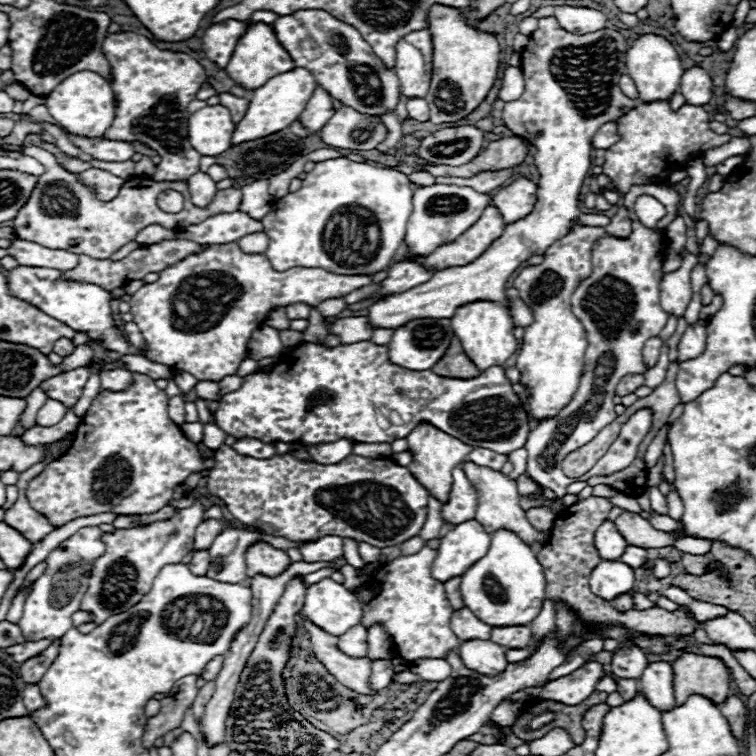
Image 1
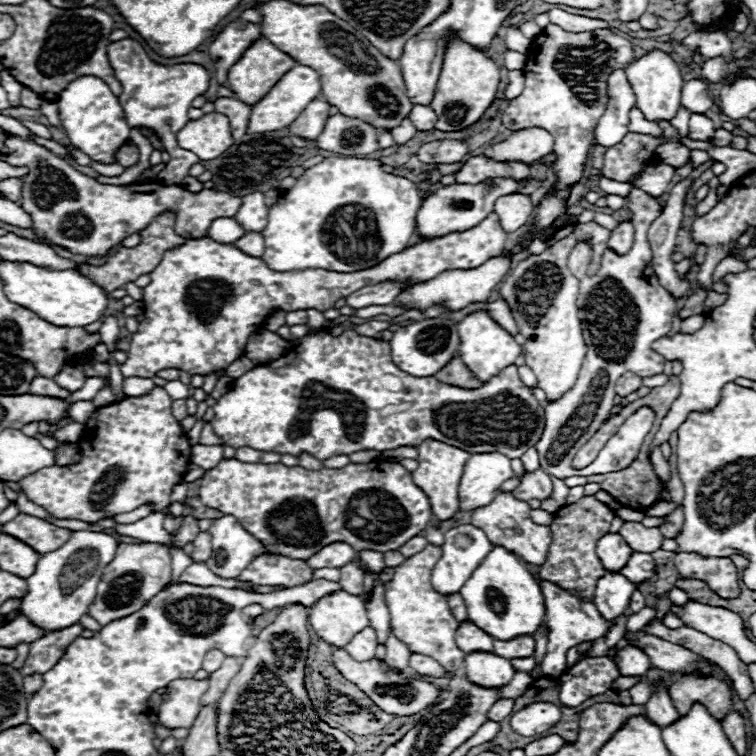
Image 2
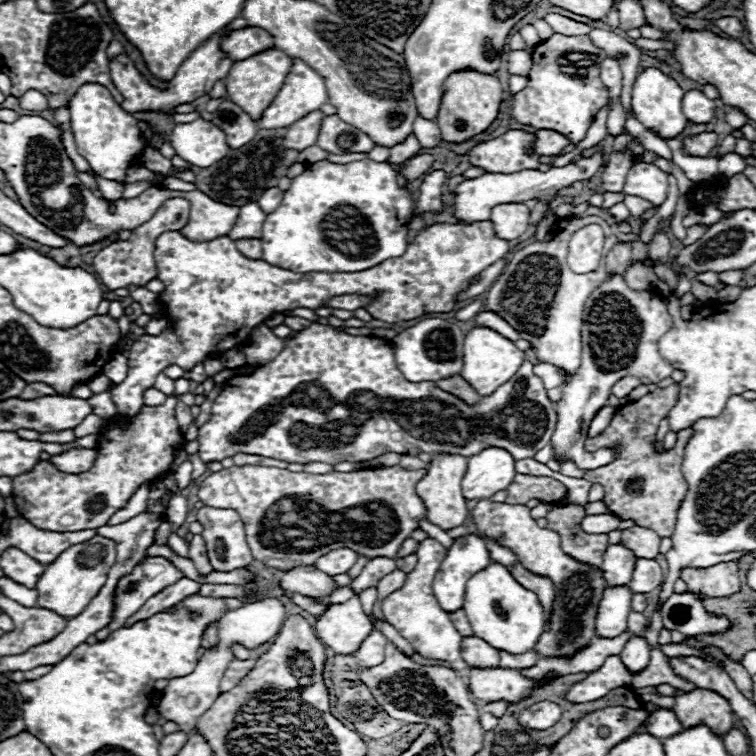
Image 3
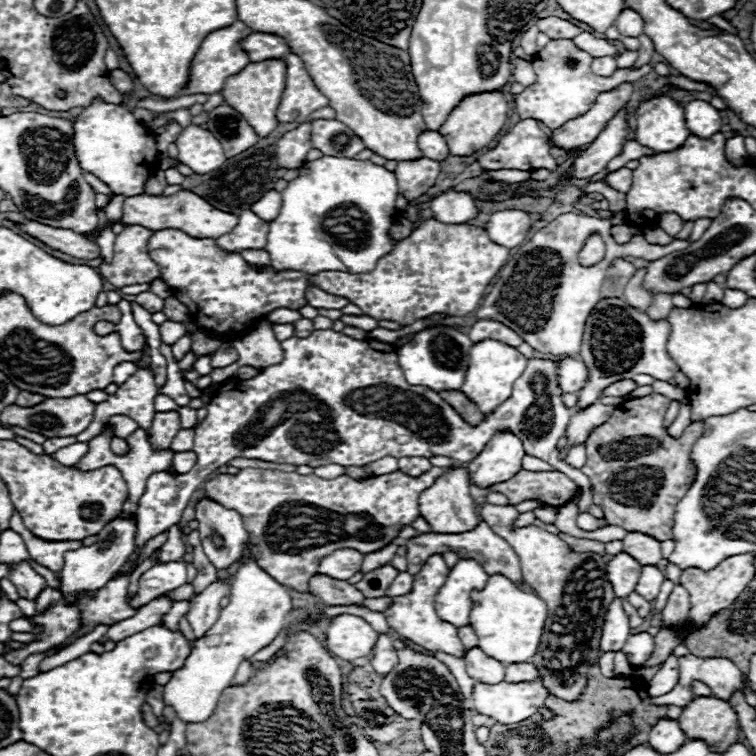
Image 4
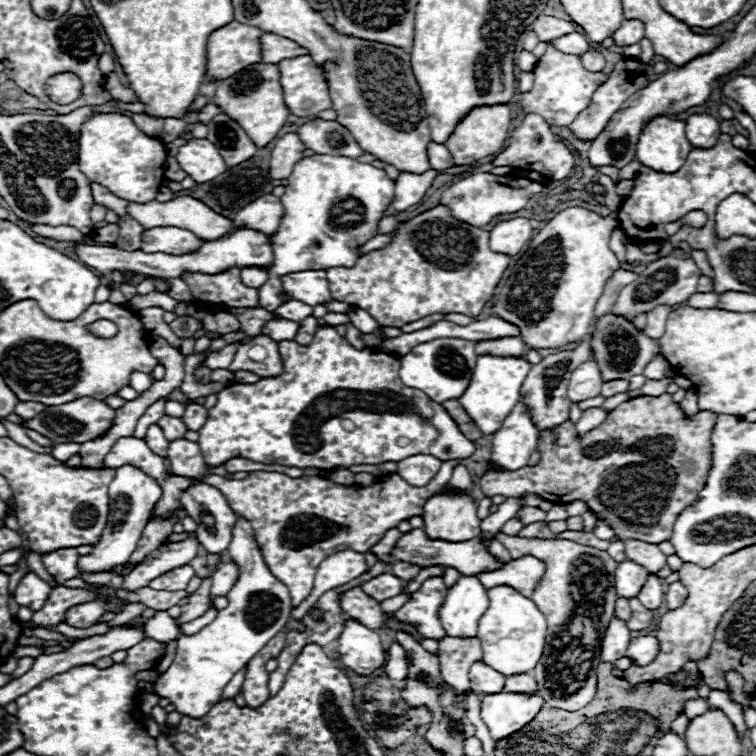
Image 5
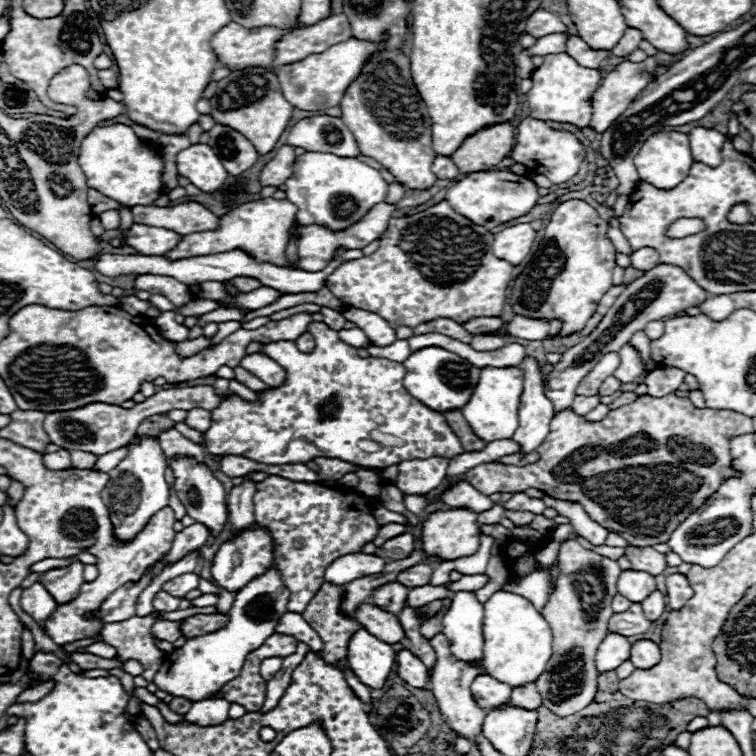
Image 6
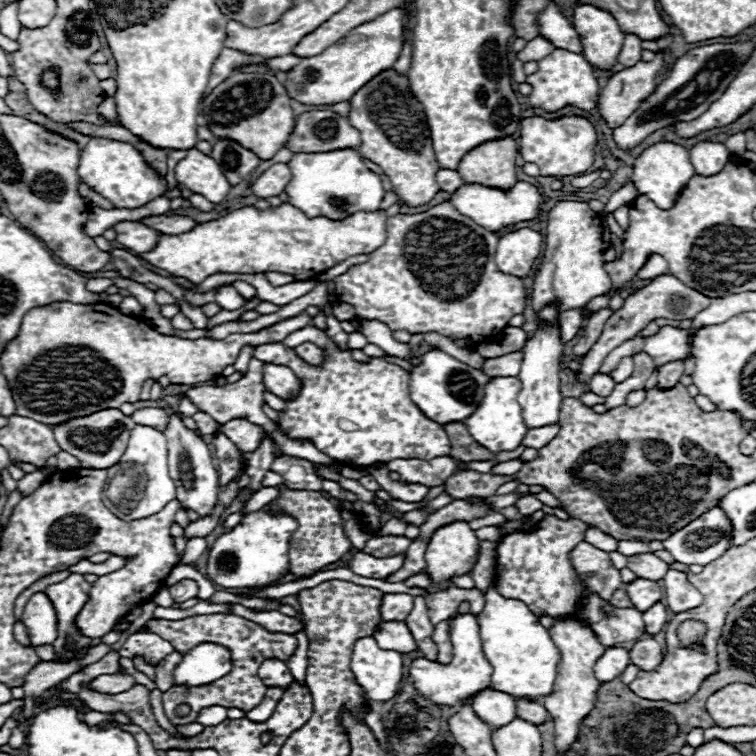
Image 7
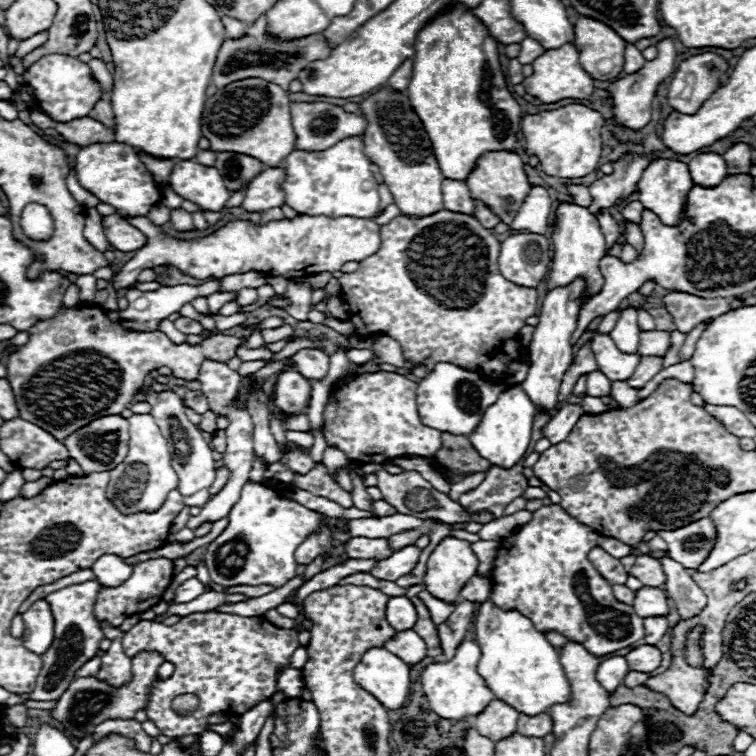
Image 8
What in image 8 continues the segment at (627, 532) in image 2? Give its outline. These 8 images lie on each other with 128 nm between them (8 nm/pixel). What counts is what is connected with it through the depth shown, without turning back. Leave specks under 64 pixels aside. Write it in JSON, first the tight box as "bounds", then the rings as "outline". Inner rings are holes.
{"bounds":[630,554,666,588],"outline":[[[646,554],[636,556],[636,562],[630,568],[630,574],[636,576],[644,586],[654,586],[654,588],[664,584],[664,580],[666,580],[666,574],[660,566],[660,560],[646,556]]]}

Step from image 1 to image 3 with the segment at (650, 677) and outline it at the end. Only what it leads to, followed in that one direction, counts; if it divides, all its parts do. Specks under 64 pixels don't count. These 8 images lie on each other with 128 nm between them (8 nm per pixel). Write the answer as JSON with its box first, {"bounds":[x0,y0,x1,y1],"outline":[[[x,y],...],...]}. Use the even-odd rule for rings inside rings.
{"bounds":[648,708,684,740],"outline":[[[658,708],[654,712],[650,712],[648,716],[648,732],[652,732],[652,736],[664,740],[676,732],[684,730],[684,726],[680,724],[680,720],[676,718],[676,714],[672,710],[666,708]]]}

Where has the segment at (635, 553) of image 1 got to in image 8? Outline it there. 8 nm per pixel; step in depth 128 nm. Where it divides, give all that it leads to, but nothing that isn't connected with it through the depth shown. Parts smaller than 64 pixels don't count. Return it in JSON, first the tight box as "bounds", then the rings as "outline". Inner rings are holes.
{"bounds":[644,616,668,646],"outline":[[[652,616],[652,618],[644,620],[644,628],[646,628],[646,636],[644,636],[646,644],[656,646],[656,642],[658,642],[658,640],[666,634],[666,630],[668,630],[668,620],[666,620],[666,616]]]}

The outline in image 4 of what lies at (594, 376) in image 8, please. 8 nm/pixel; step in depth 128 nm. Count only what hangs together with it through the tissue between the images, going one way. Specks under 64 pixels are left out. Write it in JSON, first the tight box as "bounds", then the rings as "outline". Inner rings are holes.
{"bounds":[602,380,636,396],"outline":[[[618,380],[616,384],[610,384],[608,388],[604,388],[604,392],[602,392],[602,396],[626,396],[626,394],[630,394],[632,390],[636,388],[636,382],[634,380]]]}

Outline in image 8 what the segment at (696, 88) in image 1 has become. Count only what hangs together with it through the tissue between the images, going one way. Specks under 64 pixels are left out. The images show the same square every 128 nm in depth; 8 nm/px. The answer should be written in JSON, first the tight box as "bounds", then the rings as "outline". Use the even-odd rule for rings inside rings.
{"bounds":[688,152,728,186],"outline":[[[702,152],[702,154],[694,156],[688,162],[688,166],[690,166],[694,184],[702,184],[702,186],[716,186],[728,174],[724,158],[716,152]]]}

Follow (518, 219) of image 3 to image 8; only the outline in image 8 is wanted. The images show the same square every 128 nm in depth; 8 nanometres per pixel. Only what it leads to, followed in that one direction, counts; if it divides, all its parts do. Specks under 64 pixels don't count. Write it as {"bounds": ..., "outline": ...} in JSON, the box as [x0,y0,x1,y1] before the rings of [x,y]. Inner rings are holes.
{"bounds":[498,234,552,288],"outline":[[[512,234],[502,240],[498,268],[514,284],[536,288],[546,276],[552,260],[550,240],[542,234]]]}

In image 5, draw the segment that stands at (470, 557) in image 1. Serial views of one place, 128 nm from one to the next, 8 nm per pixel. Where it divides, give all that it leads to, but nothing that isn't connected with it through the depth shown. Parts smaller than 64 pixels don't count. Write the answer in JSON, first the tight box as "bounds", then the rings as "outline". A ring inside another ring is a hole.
{"bounds":[440,576,488,638],"outline":[[[460,576],[458,582],[452,588],[448,588],[446,600],[440,606],[440,622],[448,632],[448,636],[472,638],[478,632],[478,620],[486,612],[486,608],[488,608],[488,596],[482,582],[476,576]]]}

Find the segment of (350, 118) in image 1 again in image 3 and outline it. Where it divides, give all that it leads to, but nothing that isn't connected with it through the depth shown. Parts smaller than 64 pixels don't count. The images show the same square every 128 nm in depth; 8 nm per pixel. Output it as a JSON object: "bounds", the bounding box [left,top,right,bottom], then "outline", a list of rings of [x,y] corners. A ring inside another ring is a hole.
{"bounds":[316,114,376,156],"outline":[[[336,114],[326,116],[322,120],[316,144],[322,150],[326,150],[328,154],[340,154],[340,156],[350,154],[350,152],[364,152],[366,154],[376,146],[368,134],[346,124]]]}

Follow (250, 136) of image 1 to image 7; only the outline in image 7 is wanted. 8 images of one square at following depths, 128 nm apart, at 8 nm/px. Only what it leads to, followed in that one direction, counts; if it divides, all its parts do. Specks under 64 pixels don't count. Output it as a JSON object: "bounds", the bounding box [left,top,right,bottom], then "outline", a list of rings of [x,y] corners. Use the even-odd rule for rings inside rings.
{"bounds":[286,10,402,104],"outline":[[[402,10],[380,14],[368,24],[362,24],[348,32],[344,40],[328,46],[320,56],[304,58],[296,68],[286,74],[286,92],[290,98],[302,104],[338,104],[352,98],[352,92],[360,90],[372,76],[392,68],[402,52]]]}

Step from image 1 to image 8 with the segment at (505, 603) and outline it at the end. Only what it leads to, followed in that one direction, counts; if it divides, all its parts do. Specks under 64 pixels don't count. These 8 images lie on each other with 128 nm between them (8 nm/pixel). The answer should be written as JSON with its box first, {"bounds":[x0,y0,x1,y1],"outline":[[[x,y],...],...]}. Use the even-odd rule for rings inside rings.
{"bounds":[472,540,570,716],"outline":[[[478,540],[472,544],[472,550],[476,552],[480,566],[478,566],[478,574],[488,578],[490,570],[493,570],[494,560],[496,558],[496,550],[498,550],[498,542],[494,540]],[[490,598],[484,600],[476,612],[476,642],[482,650],[478,662],[480,676],[484,676],[496,698],[504,700],[518,712],[534,716],[546,712],[552,704],[564,704],[570,700],[570,686],[558,650],[524,614],[496,608]]]}

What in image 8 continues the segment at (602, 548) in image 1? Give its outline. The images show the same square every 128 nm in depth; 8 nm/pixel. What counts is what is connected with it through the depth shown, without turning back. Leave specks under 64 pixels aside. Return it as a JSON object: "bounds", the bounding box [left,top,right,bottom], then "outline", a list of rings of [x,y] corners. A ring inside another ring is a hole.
{"bounds":[634,586,668,618],"outline":[[[642,586],[634,592],[634,610],[640,618],[666,616],[668,614],[668,596],[660,588]]]}

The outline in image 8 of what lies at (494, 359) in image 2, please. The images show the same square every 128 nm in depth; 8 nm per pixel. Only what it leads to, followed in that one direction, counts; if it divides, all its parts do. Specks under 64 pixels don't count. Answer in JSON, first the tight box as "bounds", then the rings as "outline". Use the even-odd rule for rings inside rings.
{"bounds":[470,386,536,468],"outline":[[[510,386],[504,392],[500,392],[496,404],[486,408],[484,420],[480,420],[480,424],[476,426],[476,432],[472,432],[470,442],[472,446],[476,446],[480,456],[490,460],[490,464],[512,468],[528,450],[534,414],[536,414],[534,404],[528,400],[524,390],[520,386]]]}

